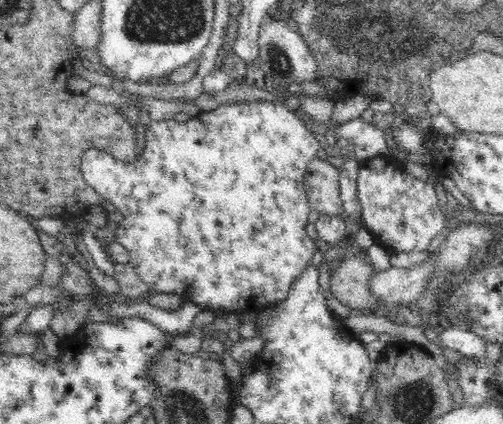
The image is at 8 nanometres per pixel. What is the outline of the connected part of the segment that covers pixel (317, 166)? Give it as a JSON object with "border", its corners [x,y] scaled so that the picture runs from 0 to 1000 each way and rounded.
{"border":[[[628,370],[614,384],[604,446],[620,495],[630,495],[638,507],[680,509],[698,531],[676,460],[674,417],[676,399],[662,394],[654,380]]]}

